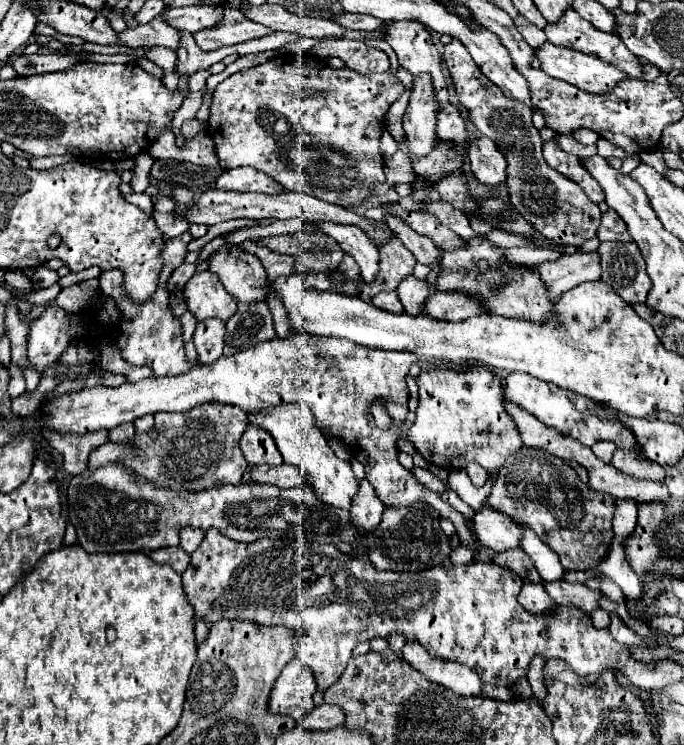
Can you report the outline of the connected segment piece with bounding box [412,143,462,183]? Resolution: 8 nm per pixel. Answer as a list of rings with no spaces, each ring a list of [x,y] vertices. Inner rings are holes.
[[[444,143],[444,145],[436,145],[430,157],[422,157],[422,159],[412,157],[412,163],[416,173],[420,173],[422,177],[432,177],[432,181],[438,183],[444,177],[444,173],[462,167],[462,157],[454,153],[452,143]]]

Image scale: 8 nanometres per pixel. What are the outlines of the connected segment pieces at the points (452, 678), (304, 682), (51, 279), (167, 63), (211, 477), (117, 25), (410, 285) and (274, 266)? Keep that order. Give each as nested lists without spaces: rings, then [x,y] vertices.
[[[406,643],[402,649],[402,657],[412,663],[428,681],[444,685],[452,689],[456,695],[462,697],[478,697],[482,693],[482,683],[476,671],[468,669],[466,665],[460,663],[450,663],[450,661],[436,661],[434,657],[428,657],[424,649],[416,643]]]
[[[292,659],[282,675],[276,679],[276,685],[270,693],[268,707],[274,713],[290,715],[294,721],[300,721],[314,707],[312,695],[316,693],[316,679],[308,665]]]
[[[44,266],[36,268],[36,273],[32,277],[32,283],[36,285],[36,289],[45,289],[57,283],[59,276],[56,271],[46,269]]]
[[[152,47],[145,52],[150,61],[157,64],[164,71],[163,83],[171,92],[177,89],[179,75],[176,73],[176,52],[165,47]]]
[[[204,403],[180,413],[156,413],[156,425],[150,433],[136,433],[130,443],[104,443],[90,453],[90,469],[118,461],[132,467],[138,475],[160,487],[176,491],[204,491],[216,485],[240,483],[248,463],[238,447],[244,433],[246,413],[240,407],[224,403]]]
[[[102,9],[100,12],[100,14],[106,16],[110,22],[111,27],[117,32],[120,33],[124,30],[126,30],[127,24],[124,21],[123,17],[114,13],[109,12],[106,9]]]
[[[412,275],[412,277],[406,277],[406,279],[398,285],[396,293],[398,293],[398,297],[400,297],[402,305],[404,305],[404,311],[406,311],[408,315],[420,315],[422,309],[424,309],[426,299],[428,299],[428,295],[430,295],[426,283],[424,283],[424,281],[418,281],[414,275]]]
[[[244,241],[244,243],[240,243],[240,249],[242,249],[242,251],[246,249],[246,253],[252,253],[252,255],[256,255],[256,257],[260,259],[260,263],[262,263],[262,267],[266,269],[270,281],[276,281],[278,277],[298,275],[296,257],[274,253],[274,251],[270,251],[268,247],[258,245],[256,241]]]

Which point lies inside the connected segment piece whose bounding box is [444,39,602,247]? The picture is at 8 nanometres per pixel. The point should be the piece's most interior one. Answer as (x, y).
(558, 208)

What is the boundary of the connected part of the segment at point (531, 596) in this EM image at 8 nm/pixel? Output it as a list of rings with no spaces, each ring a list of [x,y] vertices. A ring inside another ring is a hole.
[[[524,581],[522,591],[518,595],[518,601],[530,613],[546,613],[548,609],[554,609],[554,601],[550,601],[548,593],[544,593],[542,583]]]

